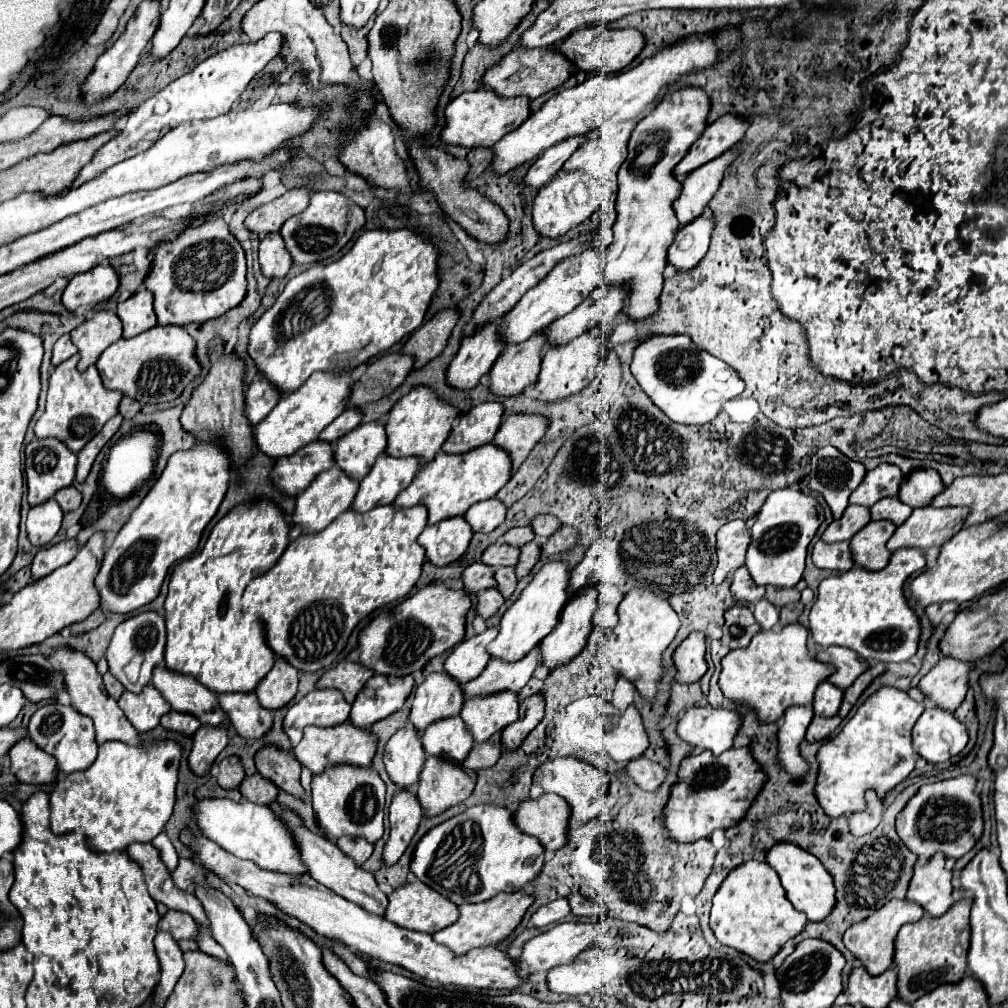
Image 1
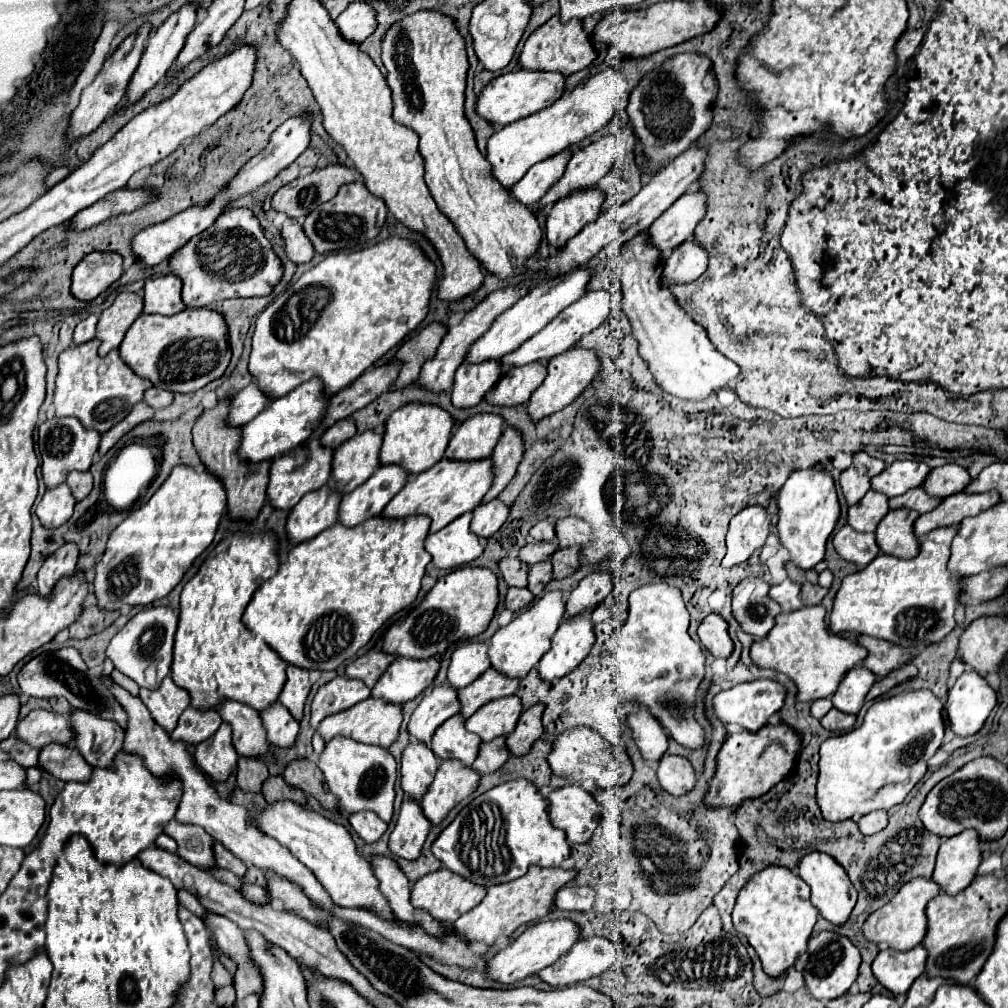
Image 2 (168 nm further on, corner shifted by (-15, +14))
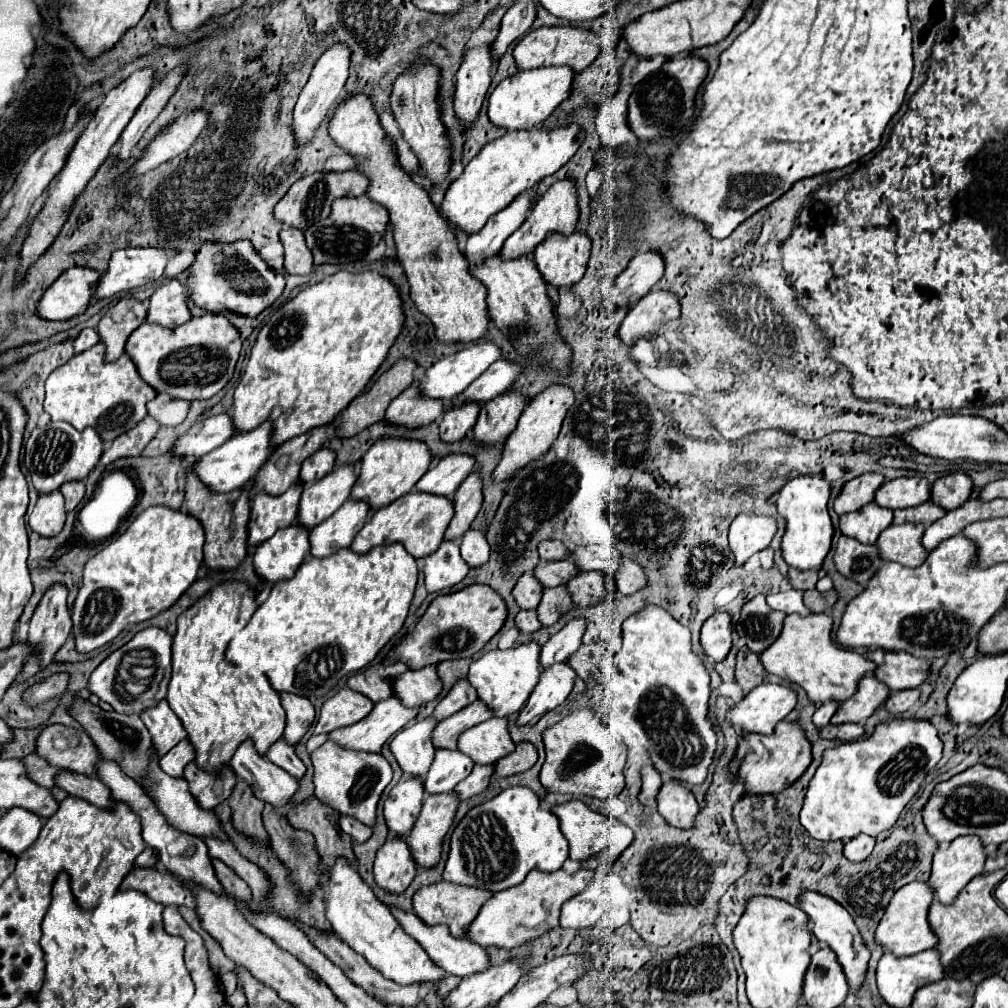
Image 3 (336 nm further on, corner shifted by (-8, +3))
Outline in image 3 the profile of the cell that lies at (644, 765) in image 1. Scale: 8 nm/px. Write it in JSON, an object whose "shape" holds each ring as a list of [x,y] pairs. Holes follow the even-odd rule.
{"shape":[[[668,781],[660,787],[658,793],[658,811],[668,825],[678,829],[688,829],[696,821],[700,811],[694,795],[676,781]]]}

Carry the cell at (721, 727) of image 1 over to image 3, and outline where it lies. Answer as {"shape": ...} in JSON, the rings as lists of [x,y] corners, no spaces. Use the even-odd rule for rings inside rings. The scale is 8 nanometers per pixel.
{"shape":[[[762,683],[752,689],[736,707],[730,709],[730,721],[748,733],[768,735],[796,707],[796,691],[784,685]]]}

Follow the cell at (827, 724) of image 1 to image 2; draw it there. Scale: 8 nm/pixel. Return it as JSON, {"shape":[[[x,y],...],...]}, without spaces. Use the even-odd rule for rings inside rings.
{"shape":[[[831,708],[823,718],[821,718],[821,726],[825,730],[833,730],[833,732],[847,732],[851,730],[855,724],[855,716],[853,714],[845,714],[839,712],[837,708]]]}

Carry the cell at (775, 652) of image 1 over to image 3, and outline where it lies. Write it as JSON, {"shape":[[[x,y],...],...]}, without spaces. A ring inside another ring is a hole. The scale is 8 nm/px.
{"shape":[[[796,613],[788,615],[780,637],[760,655],[760,659],[768,673],[800,685],[816,705],[822,705],[828,699],[846,701],[856,693],[858,679],[876,669],[868,657],[832,643],[832,617],[826,613],[812,613],[808,617],[800,617]]]}

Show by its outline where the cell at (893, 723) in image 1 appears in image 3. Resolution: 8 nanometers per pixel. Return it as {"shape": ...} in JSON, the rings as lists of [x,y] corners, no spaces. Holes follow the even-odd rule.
{"shape":[[[892,719],[878,725],[866,739],[826,749],[808,785],[800,823],[810,837],[818,841],[848,841],[844,845],[844,857],[852,863],[860,863],[872,853],[876,845],[874,837],[898,821],[902,809],[916,795],[926,773],[940,757],[942,741],[934,725],[914,719]]]}

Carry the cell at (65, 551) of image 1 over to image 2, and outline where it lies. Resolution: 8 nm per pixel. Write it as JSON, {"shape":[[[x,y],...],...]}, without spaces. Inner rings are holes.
{"shape":[[[65,542],[61,548],[57,548],[51,556],[45,558],[37,574],[37,590],[41,594],[49,594],[59,578],[75,572],[77,560],[79,560],[79,546],[75,542]]]}

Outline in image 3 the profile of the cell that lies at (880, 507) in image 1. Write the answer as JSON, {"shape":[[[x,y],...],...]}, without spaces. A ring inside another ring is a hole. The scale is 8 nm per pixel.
{"shape":[[[928,501],[922,503],[918,507],[910,507],[910,509],[898,509],[894,511],[894,523],[922,523],[922,525],[930,525],[936,519],[942,519],[946,515],[944,507],[938,507],[936,503]]]}

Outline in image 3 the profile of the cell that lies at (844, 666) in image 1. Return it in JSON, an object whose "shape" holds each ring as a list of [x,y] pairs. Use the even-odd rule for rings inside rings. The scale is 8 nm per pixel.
{"shape":[[[872,651],[868,653],[868,659],[876,663],[876,671],[874,675],[886,683],[892,691],[900,691],[900,689],[916,689],[920,687],[926,677],[928,677],[928,661],[912,657],[904,651]]]}

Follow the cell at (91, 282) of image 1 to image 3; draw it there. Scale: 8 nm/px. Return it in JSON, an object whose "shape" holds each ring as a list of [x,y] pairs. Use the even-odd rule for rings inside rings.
{"shape":[[[86,267],[68,269],[46,289],[40,303],[36,303],[36,315],[46,321],[66,321],[84,313],[90,305],[98,277],[98,271]]]}

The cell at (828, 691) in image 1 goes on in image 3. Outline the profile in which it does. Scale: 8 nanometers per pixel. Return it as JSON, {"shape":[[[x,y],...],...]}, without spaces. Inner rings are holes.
{"shape":[[[866,675],[860,679],[858,691],[850,699],[840,703],[838,711],[834,713],[834,717],[830,721],[834,725],[866,721],[876,709],[880,709],[884,705],[884,699],[888,699],[890,693],[892,693],[892,689],[888,685],[880,683],[874,675]]]}

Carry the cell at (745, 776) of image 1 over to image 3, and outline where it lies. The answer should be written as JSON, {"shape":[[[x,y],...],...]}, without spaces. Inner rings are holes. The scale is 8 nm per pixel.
{"shape":[[[780,721],[772,735],[748,733],[738,745],[736,757],[730,769],[736,769],[736,777],[744,781],[746,793],[780,793],[790,787],[812,763],[810,741],[806,739],[802,727],[794,721]]]}

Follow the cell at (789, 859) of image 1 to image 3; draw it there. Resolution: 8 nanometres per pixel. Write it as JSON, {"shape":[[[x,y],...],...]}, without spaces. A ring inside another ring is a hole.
{"shape":[[[806,891],[802,897],[800,897],[800,907],[806,911],[806,915],[814,921],[814,935],[820,943],[828,943],[828,947],[836,953],[836,959],[838,963],[842,965],[844,969],[844,975],[848,979],[848,987],[850,987],[850,993],[856,995],[856,991],[864,985],[864,975],[868,971],[868,959],[870,959],[870,951],[868,947],[864,945],[862,941],[862,935],[854,923],[854,919],[850,917],[850,913],[838,905],[836,901],[832,901],[830,897],[824,897],[820,893],[814,893],[814,891]]]}

